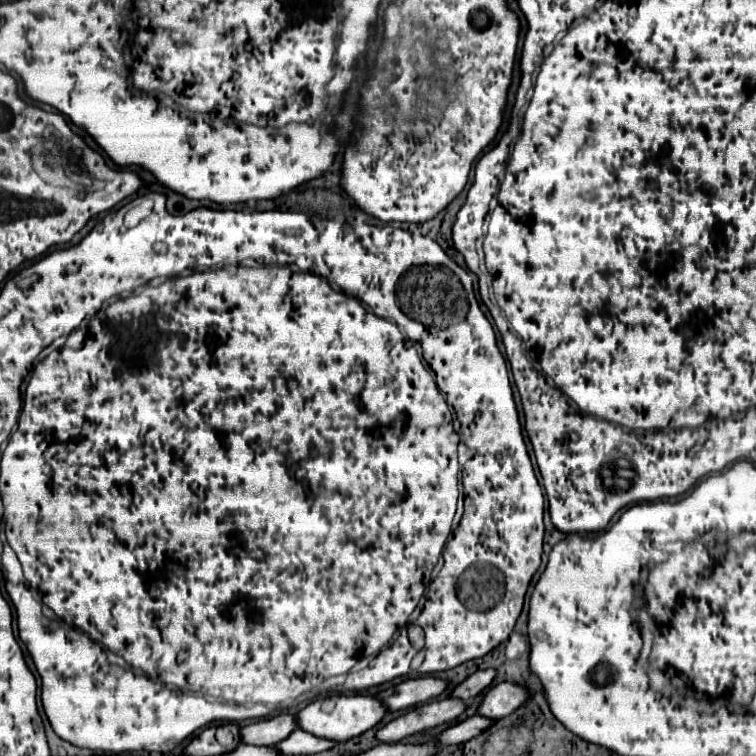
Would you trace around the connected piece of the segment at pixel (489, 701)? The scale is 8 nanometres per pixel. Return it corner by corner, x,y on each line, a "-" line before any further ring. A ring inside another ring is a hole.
507,681
497,683
487,691
485,699
477,709
477,715
487,719
503,719
509,713
513,713
521,703
525,703
525,699
527,699
527,691
523,687

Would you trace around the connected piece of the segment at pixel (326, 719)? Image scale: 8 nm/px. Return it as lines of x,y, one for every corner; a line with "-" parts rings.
333,695
325,699
317,699
309,703
303,711
295,715
299,719
299,729
319,737
319,739
331,739
331,741
349,741
351,737
361,735
363,731
375,727
385,715
385,709
379,699
369,695

